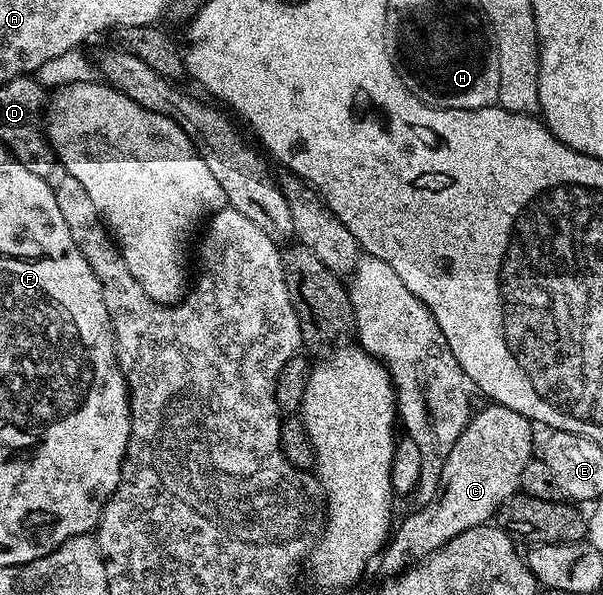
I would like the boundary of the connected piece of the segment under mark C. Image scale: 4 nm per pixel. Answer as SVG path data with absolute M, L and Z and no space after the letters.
M492 403L486 404L486 409L481 409L470 416L465 424L465 430L455 439L451 447L451 455L447 455L447 463L443 463L443 475L439 479L437 493L431 503L417 507L414 513L409 513L400 521L392 532L386 546L379 554L381 569L386 578L395 577L398 573L405 572L410 565L418 559L431 555L439 547L443 547L455 535L463 535L463 531L471 531L471 527L479 527L492 522L497 516L503 503L507 499L518 496L523 485L525 468L534 456L533 429L534 422L527 420L519 411L511 411L511 407L503 407Z

